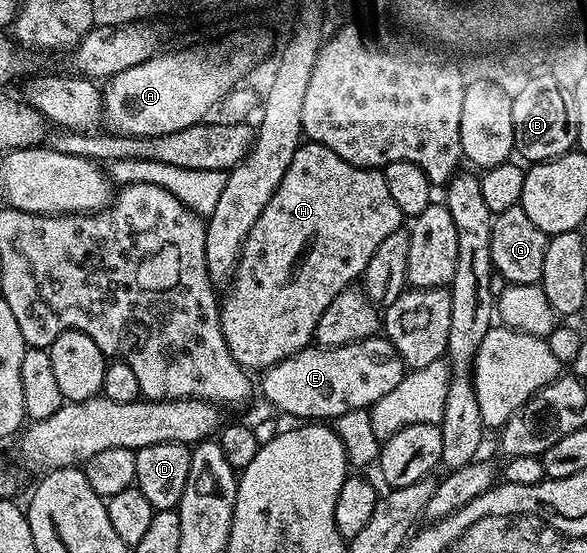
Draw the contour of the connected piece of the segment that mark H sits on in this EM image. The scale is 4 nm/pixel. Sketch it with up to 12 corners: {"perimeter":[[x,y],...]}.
{"perimeter":[[303,143],[219,301],[242,369],[310,348],[402,228],[381,169]]}

